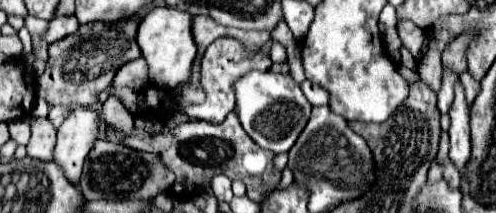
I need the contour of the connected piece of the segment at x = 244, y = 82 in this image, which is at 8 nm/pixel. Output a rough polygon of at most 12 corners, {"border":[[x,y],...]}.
{"border":[[250,70],[236,114],[260,148],[288,152],[312,106],[290,74]]}

